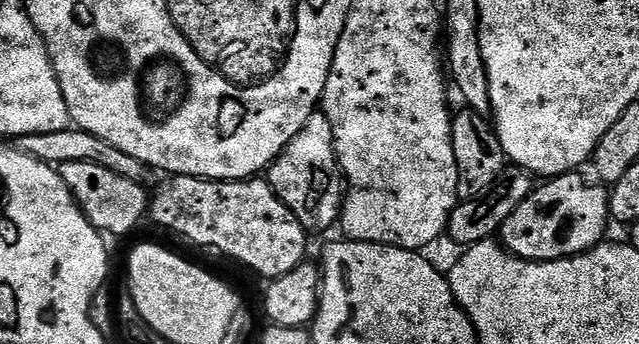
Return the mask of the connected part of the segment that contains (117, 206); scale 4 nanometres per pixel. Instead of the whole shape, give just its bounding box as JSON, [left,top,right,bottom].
[57,160,148,238]

